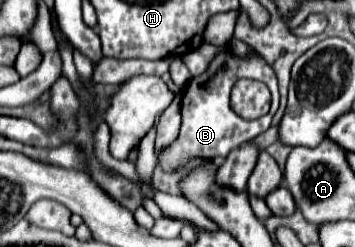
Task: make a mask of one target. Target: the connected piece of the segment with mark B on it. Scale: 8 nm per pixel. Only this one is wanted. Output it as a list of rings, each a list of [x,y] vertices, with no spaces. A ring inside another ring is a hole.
[[[228,47],[216,57],[214,63],[210,63],[208,71],[200,77],[194,77],[186,89],[184,89],[184,97],[182,97],[182,129],[178,139],[166,147],[158,159],[158,165],[162,165],[164,169],[174,169],[178,165],[182,165],[186,159],[198,157],[198,159],[216,159],[216,157],[226,157],[232,149],[240,147],[242,143],[252,141],[254,137],[258,137],[262,131],[266,131],[272,123],[272,117],[278,109],[278,83],[276,83],[276,75],[272,71],[272,67],[260,57],[260,55],[252,55],[246,59],[236,57]],[[242,77],[248,79],[256,79],[266,83],[266,87],[272,93],[272,105],[270,111],[254,121],[244,121],[238,115],[234,115],[234,111],[230,109],[230,91],[234,87],[234,83]]]

